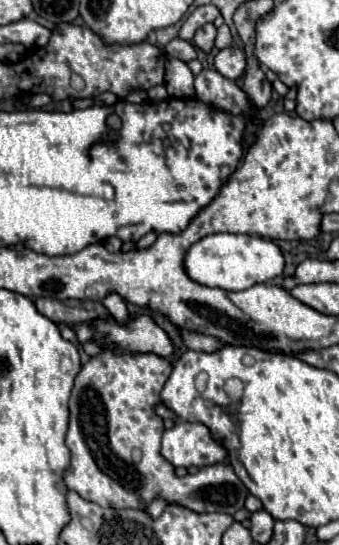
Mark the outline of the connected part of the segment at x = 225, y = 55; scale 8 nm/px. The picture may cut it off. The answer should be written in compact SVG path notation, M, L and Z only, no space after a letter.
M226 47L214 59L216 69L232 81L238 81L246 75L246 53L240 47Z

